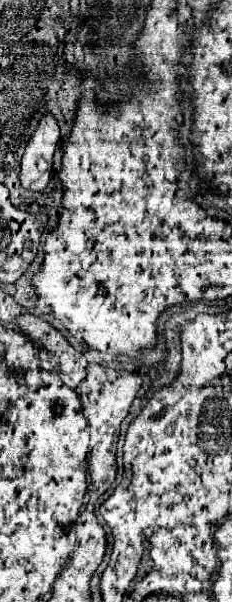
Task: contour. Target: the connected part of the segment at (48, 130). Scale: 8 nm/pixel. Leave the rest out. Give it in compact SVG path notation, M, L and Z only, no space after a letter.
M45 114L21 160L21 172L19 172L19 182L23 188L31 190L31 192L41 192L49 180L51 180L51 162L53 162L53 154L57 148L57 140L59 140L59 126L55 116Z

